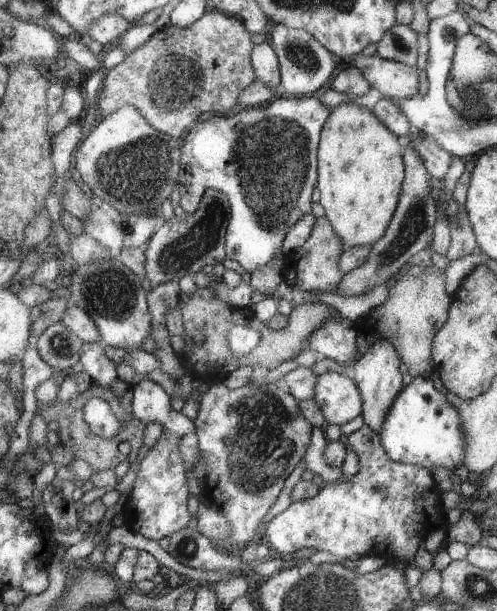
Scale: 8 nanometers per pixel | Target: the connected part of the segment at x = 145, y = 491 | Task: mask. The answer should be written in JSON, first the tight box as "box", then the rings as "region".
{"box":[123,431,196,540],"region":[[[163,431],[163,436],[140,462],[136,480],[123,509],[126,527],[149,540],[169,538],[187,527],[191,518],[196,518],[195,512],[189,512],[187,508],[187,500],[191,494],[187,486],[185,462],[177,446],[179,442],[181,438],[178,435]]]}

